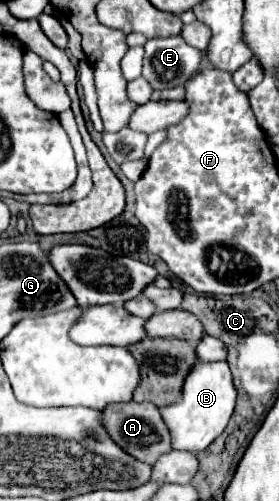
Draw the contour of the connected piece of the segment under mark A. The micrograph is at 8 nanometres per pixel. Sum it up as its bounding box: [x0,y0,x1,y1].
[104,403,172,465]

